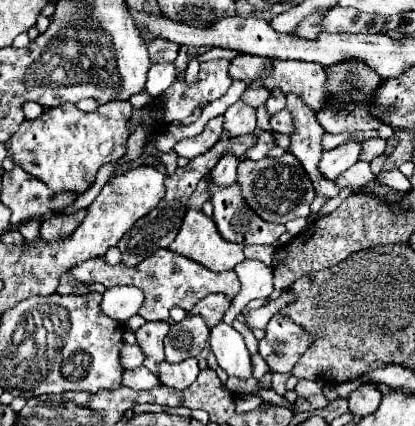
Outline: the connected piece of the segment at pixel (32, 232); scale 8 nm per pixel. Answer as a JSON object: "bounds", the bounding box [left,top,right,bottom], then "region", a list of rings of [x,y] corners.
{"bounds":[17,220,39,240],"region":[[[29,220],[27,224],[21,224],[17,228],[25,240],[37,240],[39,238],[39,220]]]}

